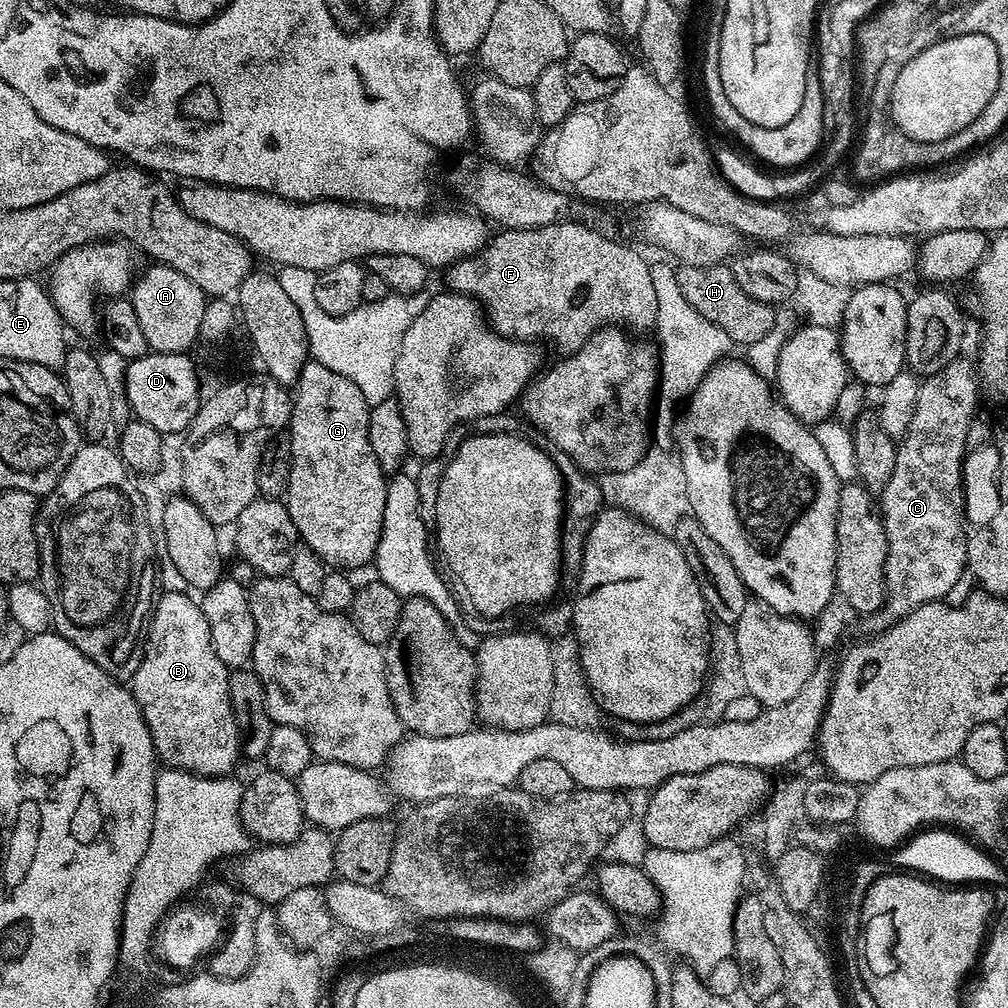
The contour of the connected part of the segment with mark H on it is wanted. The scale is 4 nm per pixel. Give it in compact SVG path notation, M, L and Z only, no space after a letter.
M686 264L676 268L678 278L678 290L682 290L682 298L706 318L706 322L714 322L718 330L728 335L733 345L752 344L759 346L762 338L770 334L770 330L776 321L777 309L766 302L752 298L739 286L737 279L732 273L731 267L724 264L711 264L703 268Z

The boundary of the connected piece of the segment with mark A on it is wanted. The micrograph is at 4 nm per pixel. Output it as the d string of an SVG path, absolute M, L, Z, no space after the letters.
M159 262L151 265L130 289L130 299L138 314L138 326L142 326L142 334L146 334L146 342L152 352L189 351L192 343L200 340L200 327L206 297L186 274L178 274L178 270L169 268Z

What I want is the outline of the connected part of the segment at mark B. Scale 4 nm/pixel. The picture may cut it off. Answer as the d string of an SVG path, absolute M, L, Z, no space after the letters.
M168 592L159 597L155 601L150 617L150 623L146 629L146 647L144 657L138 666L138 670L130 678L130 691L140 703L140 712L144 715L144 721L150 734L152 735L152 745L156 747L157 757L169 768L183 768L186 772L195 772L197 776L226 776L233 770L236 759L241 759L242 745L240 742L240 731L236 725L236 719L232 713L232 703L230 702L230 694L228 693L228 677L230 669L220 661L218 654L212 645L210 638L210 626L204 617L204 609L199 603L196 604L188 596L183 596L180 592Z

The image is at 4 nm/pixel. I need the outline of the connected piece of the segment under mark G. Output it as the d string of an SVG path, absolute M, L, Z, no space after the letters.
M315 362L304 365L296 390L292 402L292 422L286 429L292 451L286 503L297 537L333 569L352 570L348 568L371 565L376 559L382 534L382 514L386 510L389 481L378 466L378 458L374 458L374 450L370 450L369 404L362 390L350 378Z

